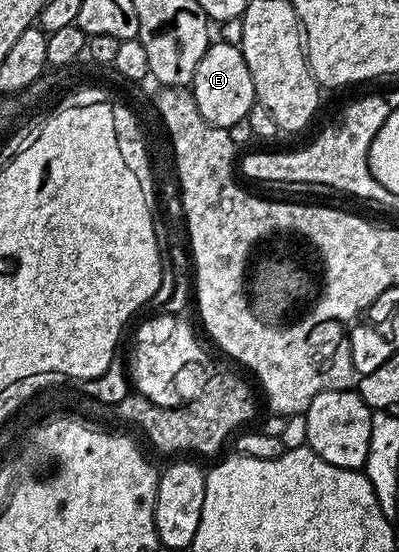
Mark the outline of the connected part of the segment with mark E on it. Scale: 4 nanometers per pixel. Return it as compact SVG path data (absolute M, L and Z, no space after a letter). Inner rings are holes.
M221 40L211 41L204 56L200 56L200 64L196 64L192 93L200 116L204 116L208 124L228 127L235 124L236 120L250 117L250 110L255 106L256 99L252 72L248 72L241 46L233 46Z

